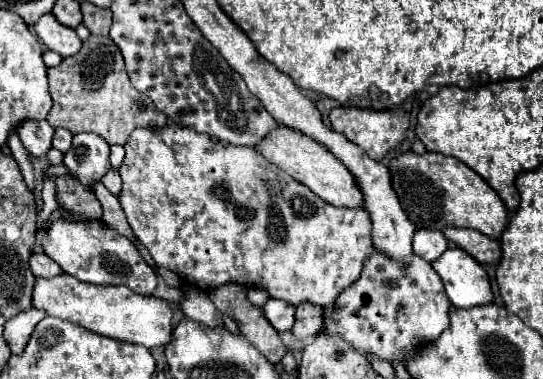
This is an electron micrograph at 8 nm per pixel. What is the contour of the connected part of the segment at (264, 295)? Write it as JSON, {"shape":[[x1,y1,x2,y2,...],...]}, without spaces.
{"shape":[[250,288,247,293,248,300,255,306,263,306,269,298,269,294,264,289]]}

